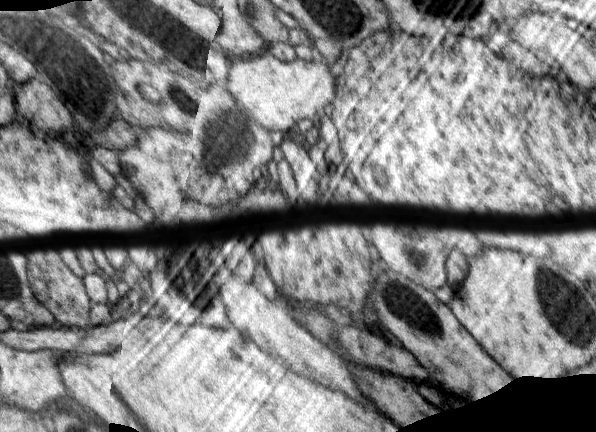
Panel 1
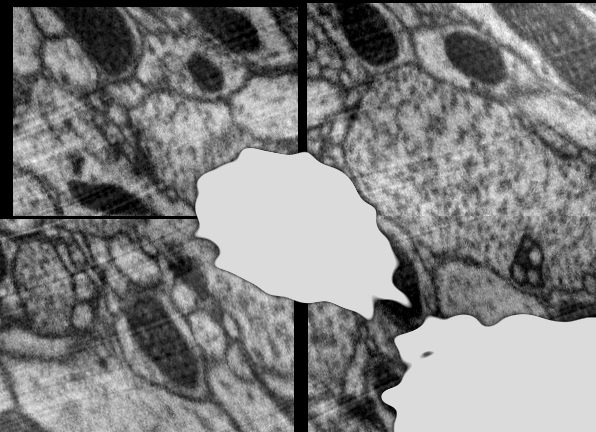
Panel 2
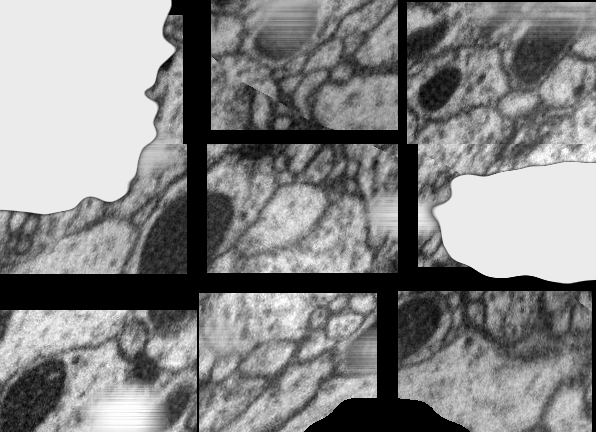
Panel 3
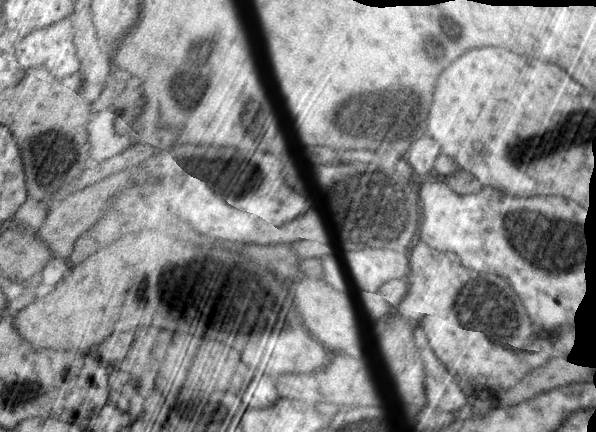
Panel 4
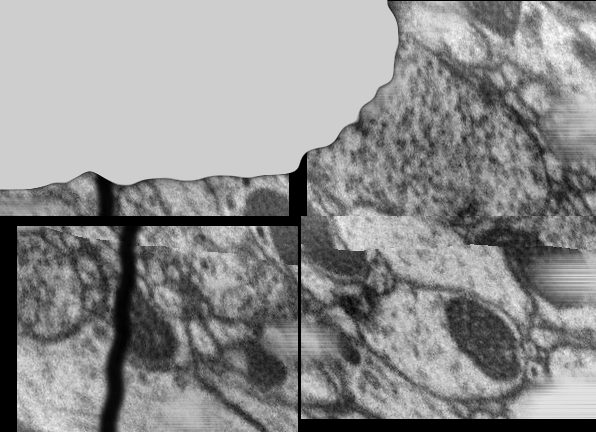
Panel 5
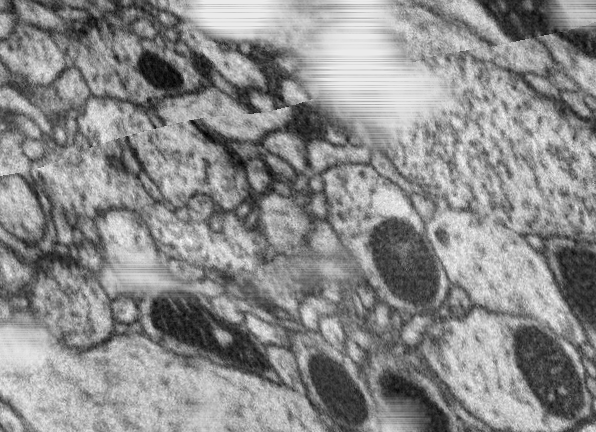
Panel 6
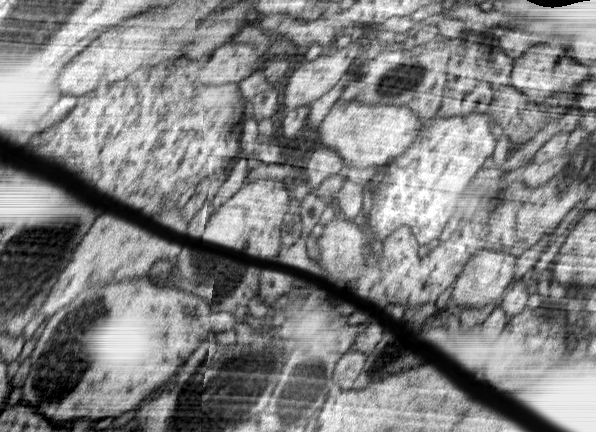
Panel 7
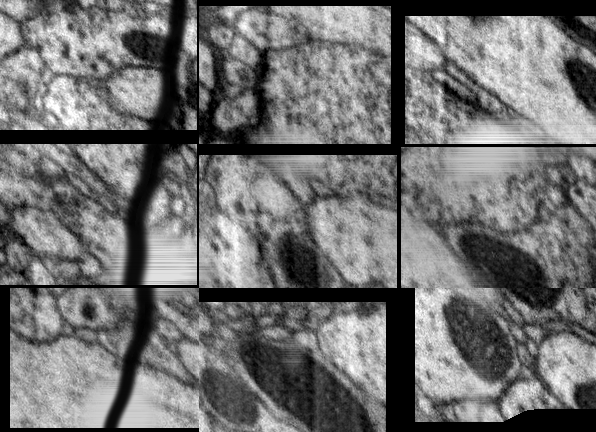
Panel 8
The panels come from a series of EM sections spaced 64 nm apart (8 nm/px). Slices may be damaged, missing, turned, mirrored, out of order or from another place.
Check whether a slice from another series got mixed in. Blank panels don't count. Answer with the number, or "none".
4

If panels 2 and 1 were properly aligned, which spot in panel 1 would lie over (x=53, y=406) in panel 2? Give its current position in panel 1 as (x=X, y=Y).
(x=93, y=386)

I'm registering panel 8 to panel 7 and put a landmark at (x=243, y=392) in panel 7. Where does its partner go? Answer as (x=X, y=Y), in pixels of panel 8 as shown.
(x=300, y=395)

